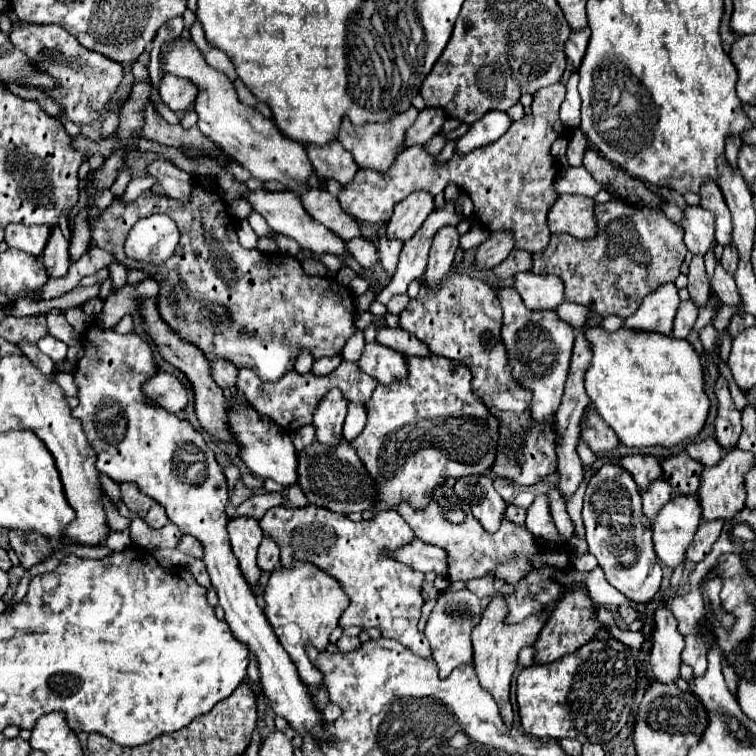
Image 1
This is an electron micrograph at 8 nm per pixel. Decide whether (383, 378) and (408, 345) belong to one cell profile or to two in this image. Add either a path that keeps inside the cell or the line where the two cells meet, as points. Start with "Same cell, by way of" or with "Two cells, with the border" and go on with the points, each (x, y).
Two cells, with the border (376, 341), (382, 344), (382, 346), (392, 348), (392, 350), (396, 350), (396, 352), (400, 352), (400, 354), (403, 354), (406, 357)

